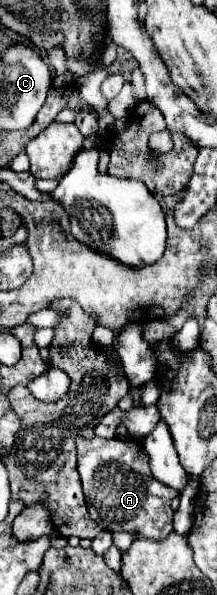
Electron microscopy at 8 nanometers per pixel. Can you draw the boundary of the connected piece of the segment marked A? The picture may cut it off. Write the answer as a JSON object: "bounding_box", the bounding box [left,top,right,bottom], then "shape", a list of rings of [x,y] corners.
{"bounding_box":[77,438,179,540],"shape":[[[77,438],[77,470],[81,474],[83,492],[87,500],[87,508],[91,518],[105,530],[125,530],[137,536],[147,536],[153,540],[161,540],[173,532],[173,510],[171,498],[179,496],[177,490],[155,482],[151,474],[147,474],[147,454],[143,452],[141,444],[133,444],[131,440],[87,440]]]}

